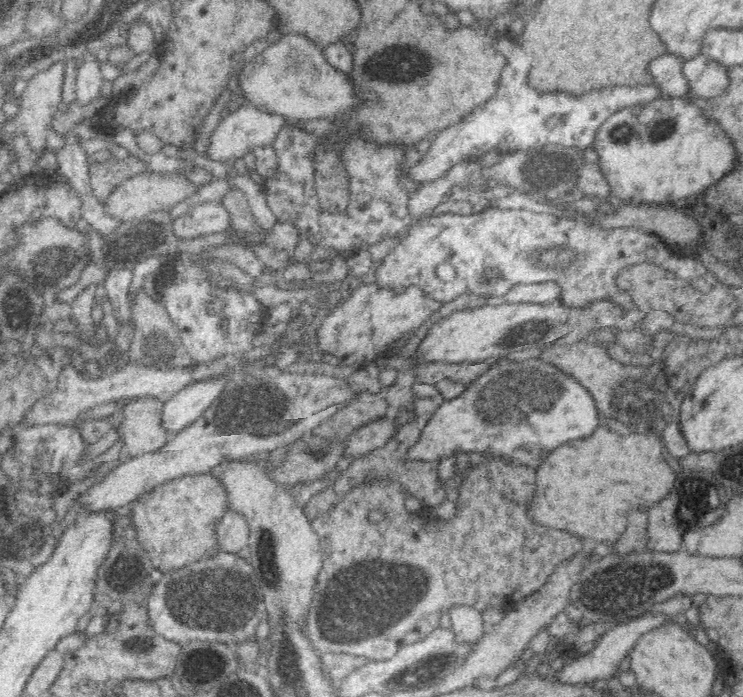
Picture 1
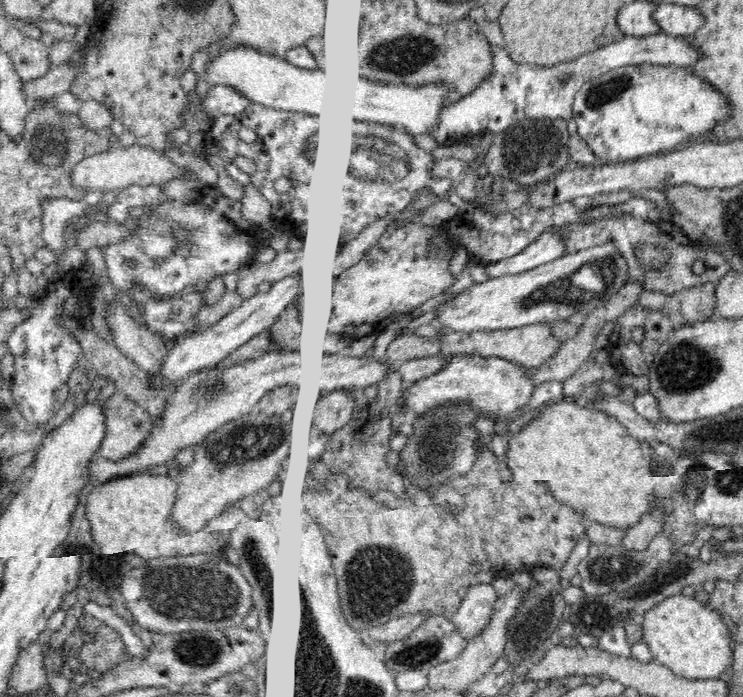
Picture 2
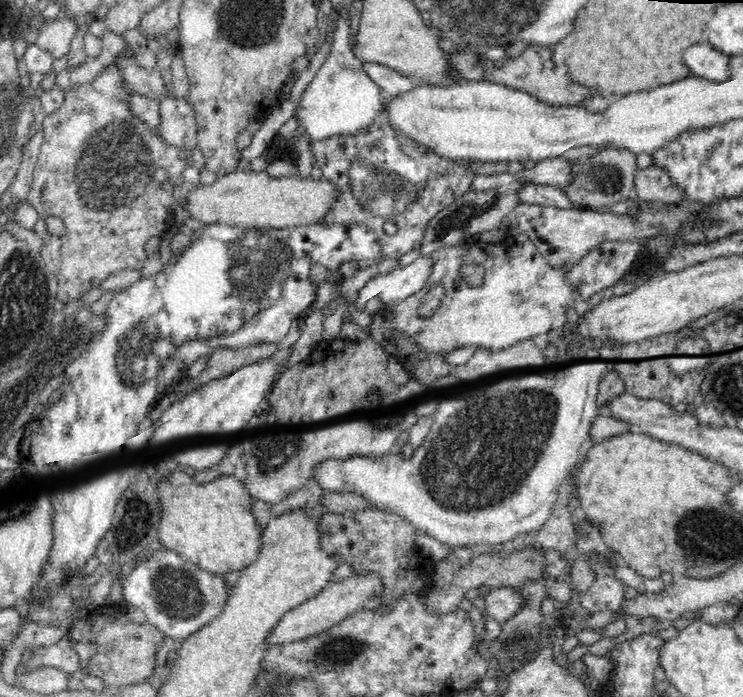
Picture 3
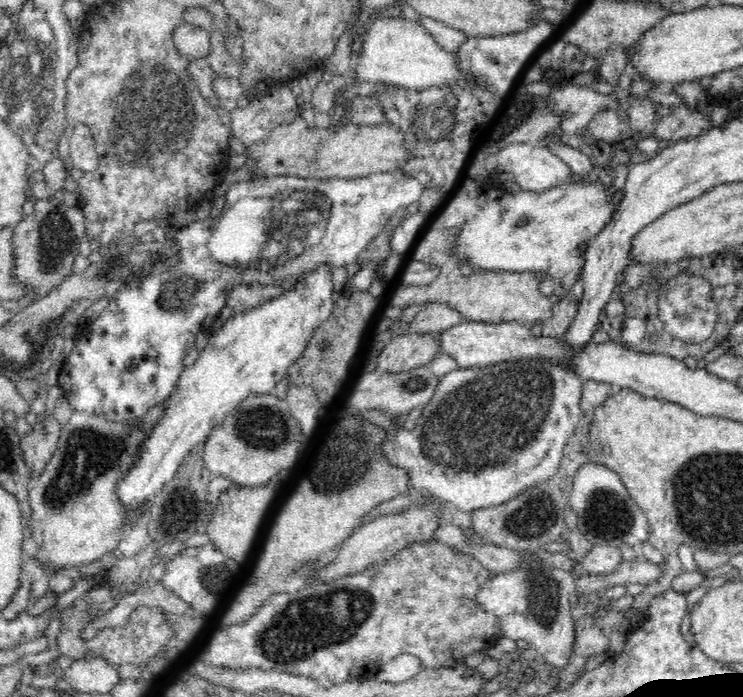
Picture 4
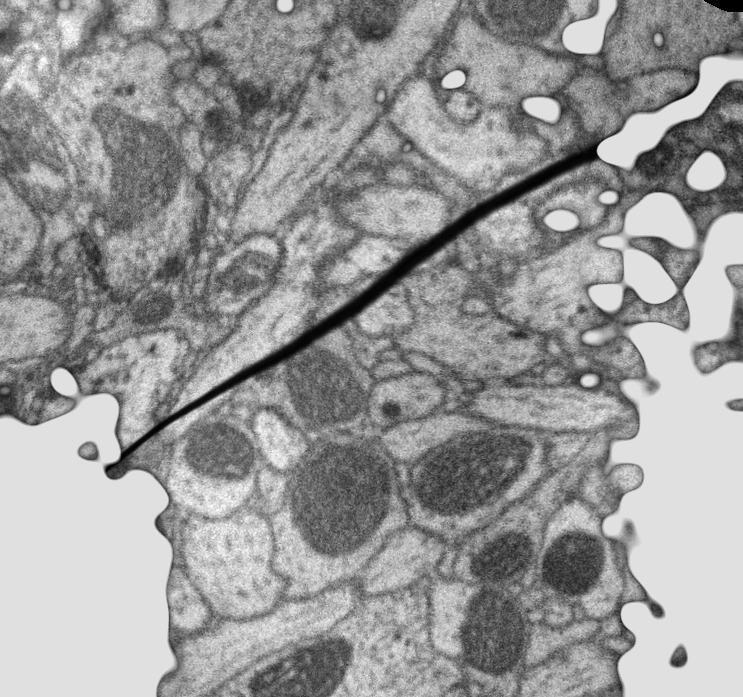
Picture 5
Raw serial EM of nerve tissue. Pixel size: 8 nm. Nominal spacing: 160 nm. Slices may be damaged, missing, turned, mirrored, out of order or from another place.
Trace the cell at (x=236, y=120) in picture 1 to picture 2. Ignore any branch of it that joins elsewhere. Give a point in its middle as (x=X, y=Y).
(x=225, y=100)

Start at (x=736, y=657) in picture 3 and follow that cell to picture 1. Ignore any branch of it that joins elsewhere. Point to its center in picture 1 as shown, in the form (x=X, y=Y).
(x=669, y=660)

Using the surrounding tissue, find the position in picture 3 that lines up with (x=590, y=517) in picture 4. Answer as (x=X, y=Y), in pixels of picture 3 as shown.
(x=580, y=559)

